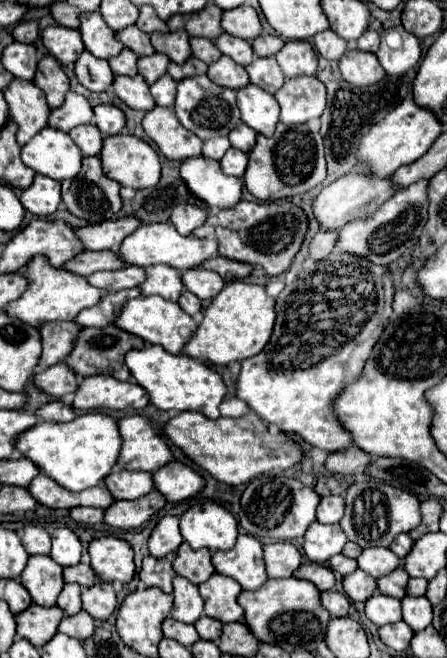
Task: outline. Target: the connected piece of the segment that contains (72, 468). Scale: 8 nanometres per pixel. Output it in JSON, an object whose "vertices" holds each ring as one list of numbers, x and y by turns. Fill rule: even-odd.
{"vertices":[[87,412,67,424,39,422,19,436,15,448,21,456,31,458,41,472,51,476,57,484,71,492,81,492,85,488,103,484,119,460,121,442,123,438,119,436,117,420,113,416,103,412]]}

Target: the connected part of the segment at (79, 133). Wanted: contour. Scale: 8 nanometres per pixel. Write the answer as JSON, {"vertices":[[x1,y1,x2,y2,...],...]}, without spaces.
{"vertices":[[81,124,75,126,69,136,73,138,73,142,79,146,79,150,83,152,83,156,97,156,101,152,103,146,103,136,99,132,99,128,95,128,95,124]]}

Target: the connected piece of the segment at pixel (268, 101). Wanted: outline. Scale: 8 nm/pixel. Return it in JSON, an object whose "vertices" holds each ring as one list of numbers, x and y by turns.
{"vertices":[[247,84,237,90,237,104,241,110,241,120,263,136,271,136,279,122,279,104,277,100,263,92,255,84]]}

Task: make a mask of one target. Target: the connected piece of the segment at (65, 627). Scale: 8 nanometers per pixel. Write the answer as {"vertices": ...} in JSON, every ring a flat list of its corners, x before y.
{"vertices":[[81,610,81,612,77,612,75,616,65,616,63,620,61,620,61,624,59,624,59,632,61,634,67,634,67,636,73,636,73,638,77,638,77,640,85,640,85,638,89,638,91,634,93,634,93,618,85,612,85,610]]}

